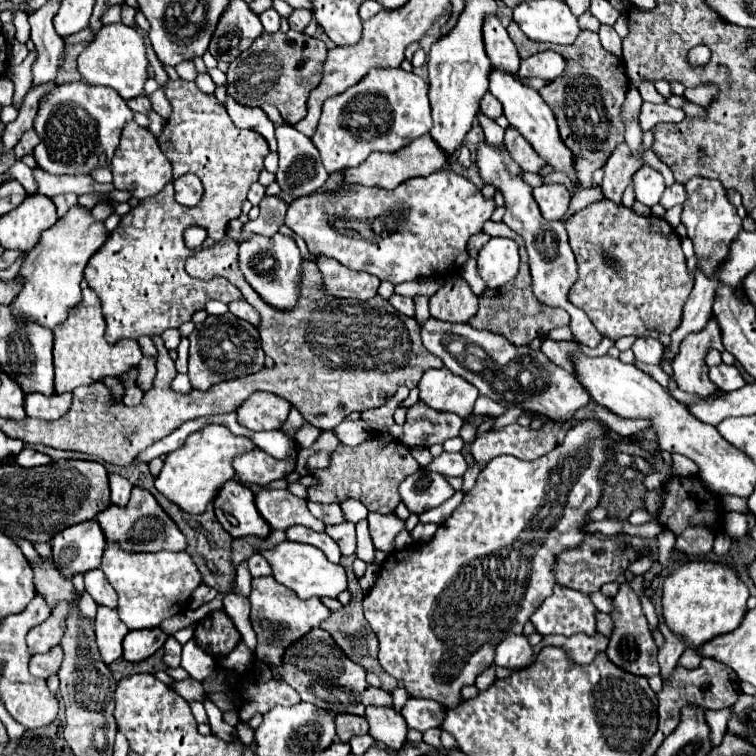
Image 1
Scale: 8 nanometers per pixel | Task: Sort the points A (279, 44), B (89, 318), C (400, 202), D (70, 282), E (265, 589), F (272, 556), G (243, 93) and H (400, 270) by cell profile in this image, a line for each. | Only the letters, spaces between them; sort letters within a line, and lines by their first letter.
A G
B
C H
D
E
F

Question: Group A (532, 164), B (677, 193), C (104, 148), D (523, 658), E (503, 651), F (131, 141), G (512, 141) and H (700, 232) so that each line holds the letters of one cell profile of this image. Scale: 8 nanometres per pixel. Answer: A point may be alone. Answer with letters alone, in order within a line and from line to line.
A G
B
C
D E
F
H

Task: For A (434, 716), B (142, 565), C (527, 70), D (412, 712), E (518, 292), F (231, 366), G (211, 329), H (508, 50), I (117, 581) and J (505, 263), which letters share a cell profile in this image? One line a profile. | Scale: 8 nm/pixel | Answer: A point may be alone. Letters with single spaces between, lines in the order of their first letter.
A D
B I
C
E
F G
H
J

